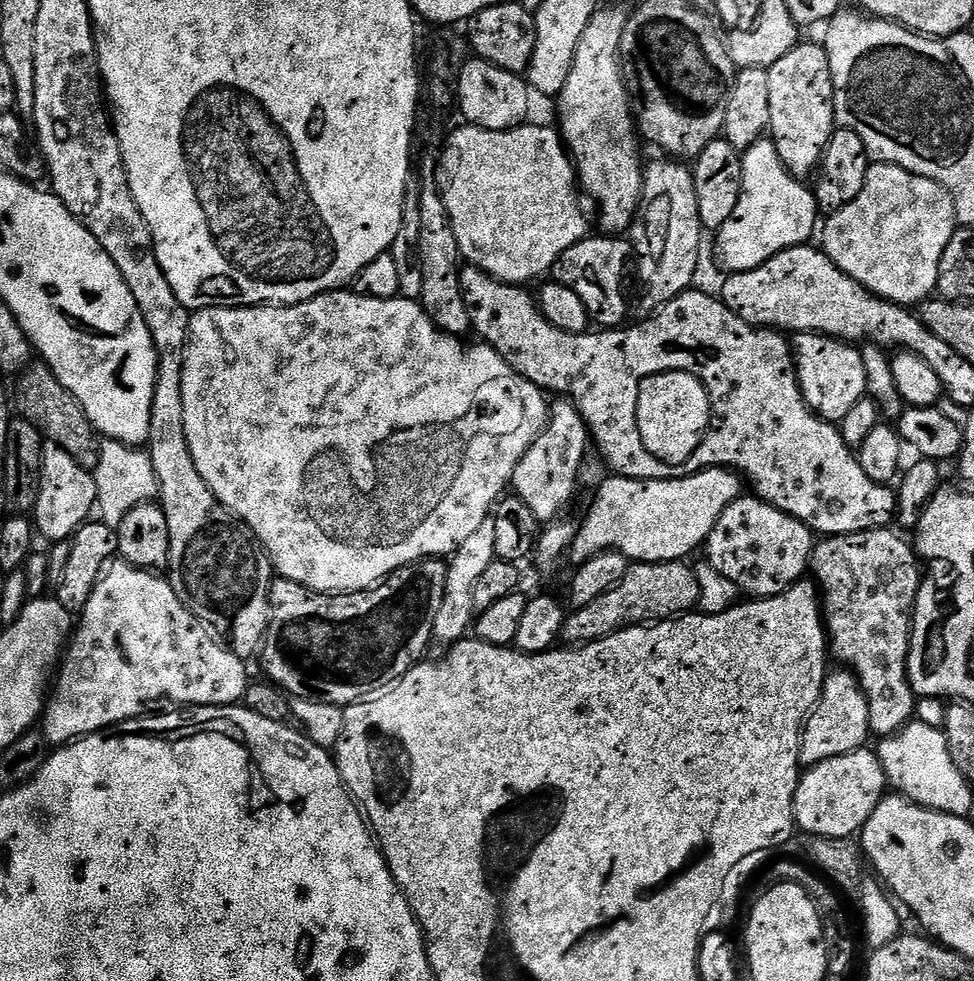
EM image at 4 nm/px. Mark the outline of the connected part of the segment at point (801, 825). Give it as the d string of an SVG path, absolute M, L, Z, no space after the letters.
M862 747L857 752L830 758L821 764L811 765L801 775L800 785L796 787L796 797L794 798L796 827L799 831L839 840L847 840L859 833L860 829L864 827L864 823L870 818L870 814L874 814L874 810L886 795L886 777L882 770L880 757L875 751L868 751L867 747Z

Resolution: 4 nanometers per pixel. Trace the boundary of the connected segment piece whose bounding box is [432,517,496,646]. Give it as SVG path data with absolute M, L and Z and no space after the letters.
M488 517L481 526L478 526L477 533L463 542L456 552L453 552L446 574L446 594L442 598L442 606L438 609L438 618L434 618L434 630L432 639L438 645L451 646L457 640L465 639L469 635L474 624L474 617L477 615L474 610L474 586L478 586L478 578L490 566L490 562L495 560L495 527L492 517Z

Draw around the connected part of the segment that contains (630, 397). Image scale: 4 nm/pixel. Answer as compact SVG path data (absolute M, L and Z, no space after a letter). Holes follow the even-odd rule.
M464 266L460 269L462 282L462 298L466 302L466 310L470 314L472 332L483 343L489 344L494 351L522 378L536 384L545 393L557 392L557 397L569 401L578 410L588 428L591 439L600 447L600 456L608 463L608 472L617 476L625 476L631 480L677 480L703 472L706 468L727 468L735 470L745 481L752 483L751 491L759 499L765 500L770 506L798 518L813 533L821 537L845 536L869 532L875 528L886 528L893 523L896 514L896 493L889 485L876 484L863 472L857 453L848 447L842 438L839 427L835 423L820 419L808 408L800 383L796 377L796 357L792 355L789 337L783 331L774 328L757 328L755 324L747 324L738 314L734 314L724 301L715 295L707 296L704 292L689 290L659 309L649 320L636 324L633 328L618 327L611 330L589 330L584 335L570 334L566 330L558 330L542 314L537 297L527 291L527 287L519 284L503 284L480 268ZM656 388L664 388L664 397L656 396L652 404L640 404L644 396L652 396Z

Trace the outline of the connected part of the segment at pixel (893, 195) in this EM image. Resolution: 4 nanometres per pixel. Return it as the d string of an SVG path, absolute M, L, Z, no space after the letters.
M879 162L869 163L862 194L858 194L850 206L842 206L842 210L831 213L825 220L828 221L822 224L822 251L845 274L881 300L905 306L919 305L936 292L942 254L946 254L946 246L950 246L950 238L958 227L954 198L936 180L914 174L902 166Z

